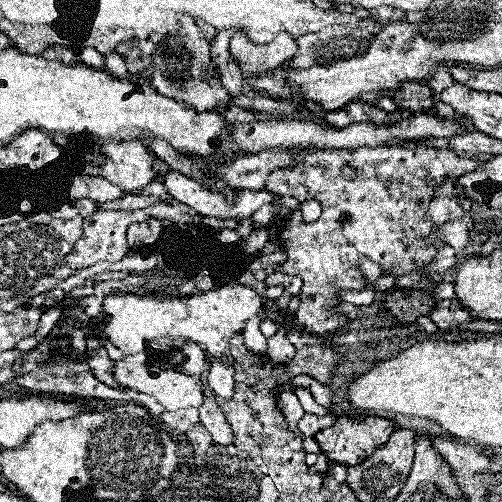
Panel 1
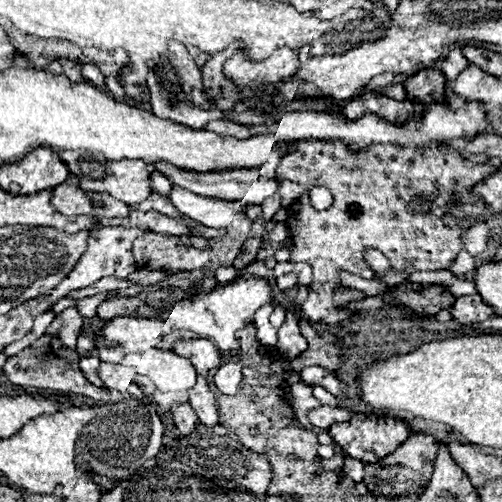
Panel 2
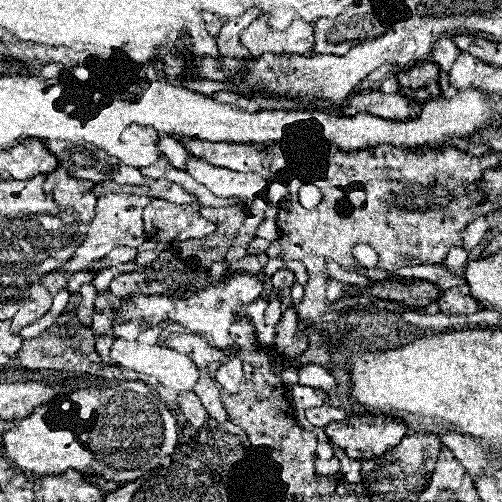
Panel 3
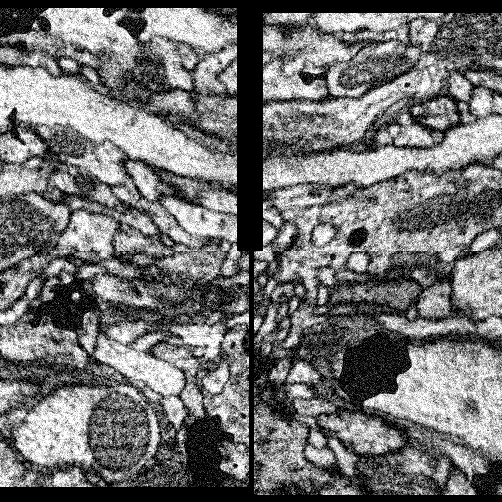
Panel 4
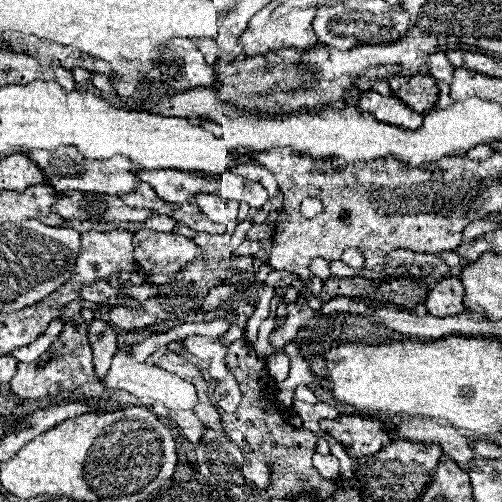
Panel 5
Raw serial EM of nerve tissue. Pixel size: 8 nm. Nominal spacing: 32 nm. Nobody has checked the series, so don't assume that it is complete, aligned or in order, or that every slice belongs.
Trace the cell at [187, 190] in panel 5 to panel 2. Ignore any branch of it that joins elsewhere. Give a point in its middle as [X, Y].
[161, 185]

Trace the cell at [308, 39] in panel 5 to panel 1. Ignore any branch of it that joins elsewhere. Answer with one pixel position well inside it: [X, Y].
[251, 60]

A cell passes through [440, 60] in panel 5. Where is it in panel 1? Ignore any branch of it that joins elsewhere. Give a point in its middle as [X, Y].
[443, 80]

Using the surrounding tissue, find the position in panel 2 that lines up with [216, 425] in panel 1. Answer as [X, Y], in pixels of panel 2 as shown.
[205, 408]

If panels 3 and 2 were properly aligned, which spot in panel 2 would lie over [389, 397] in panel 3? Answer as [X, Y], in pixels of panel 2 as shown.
[392, 400]

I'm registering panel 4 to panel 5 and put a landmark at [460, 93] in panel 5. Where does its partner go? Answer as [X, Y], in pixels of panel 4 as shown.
[480, 109]

